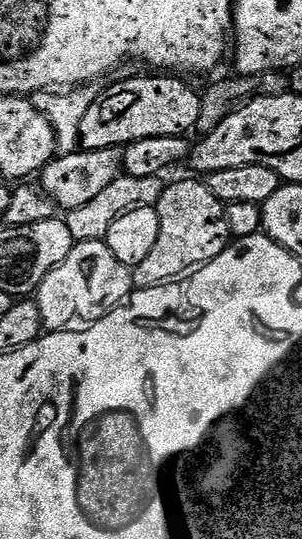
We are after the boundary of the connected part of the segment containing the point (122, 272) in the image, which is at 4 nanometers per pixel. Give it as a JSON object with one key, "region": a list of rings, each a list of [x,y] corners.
{"region":[[[96,239],[86,243],[77,243],[71,253],[51,273],[47,273],[45,280],[37,286],[35,302],[39,305],[41,322],[46,332],[68,331],[78,325],[92,325],[103,317],[110,315],[116,307],[122,306],[133,294],[133,272],[120,263],[118,257],[105,241]]]}

